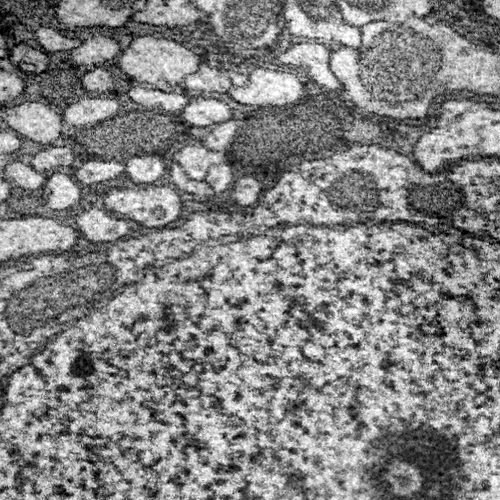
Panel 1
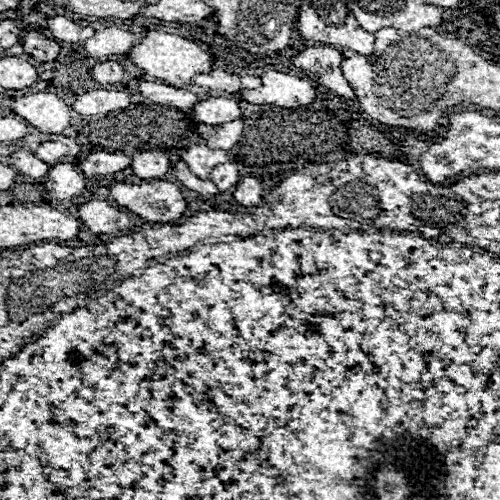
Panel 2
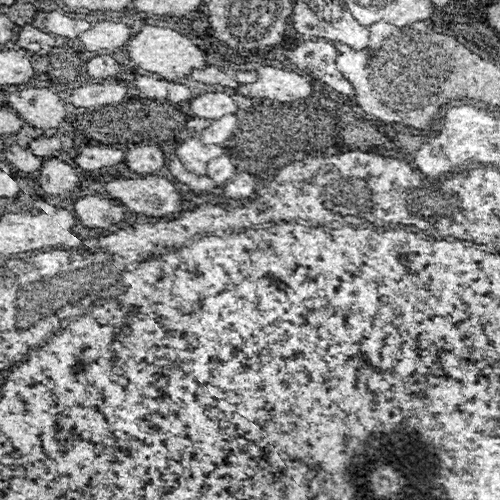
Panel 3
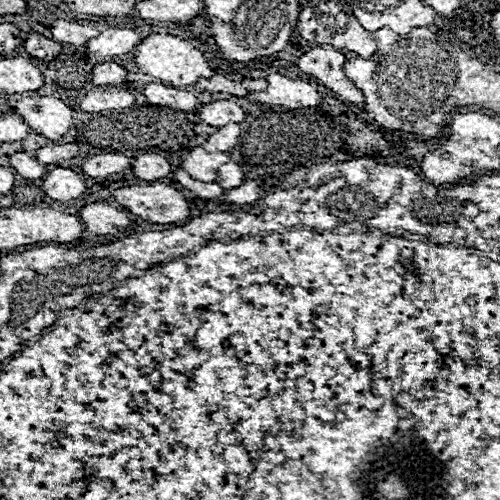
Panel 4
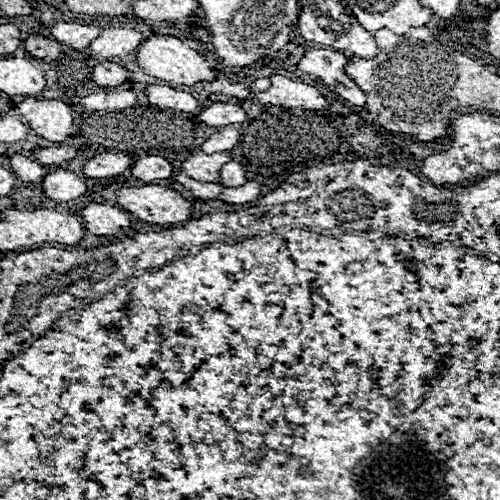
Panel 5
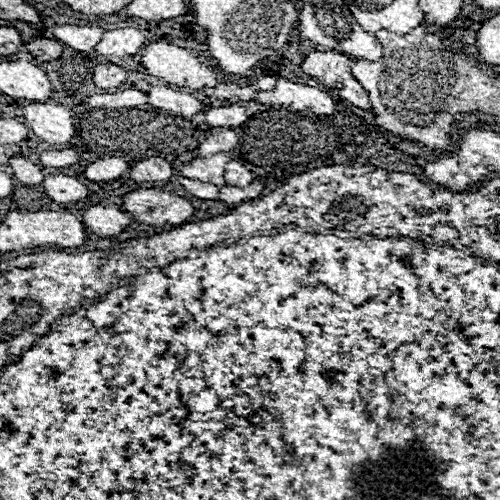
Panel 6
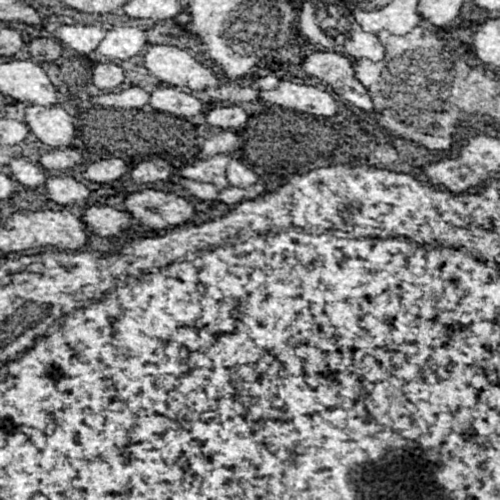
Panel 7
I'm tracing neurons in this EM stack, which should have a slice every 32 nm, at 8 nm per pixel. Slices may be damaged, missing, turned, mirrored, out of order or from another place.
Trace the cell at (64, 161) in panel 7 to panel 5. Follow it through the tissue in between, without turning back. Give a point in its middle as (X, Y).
(50, 157)

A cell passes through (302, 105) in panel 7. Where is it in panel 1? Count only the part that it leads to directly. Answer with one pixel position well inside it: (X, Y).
(268, 88)

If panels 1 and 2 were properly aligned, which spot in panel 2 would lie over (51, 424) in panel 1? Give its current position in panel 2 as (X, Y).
(41, 412)

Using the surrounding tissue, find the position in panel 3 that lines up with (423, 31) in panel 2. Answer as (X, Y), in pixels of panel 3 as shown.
(417, 25)

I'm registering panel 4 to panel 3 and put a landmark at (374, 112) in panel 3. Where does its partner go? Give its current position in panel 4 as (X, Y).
(380, 118)

